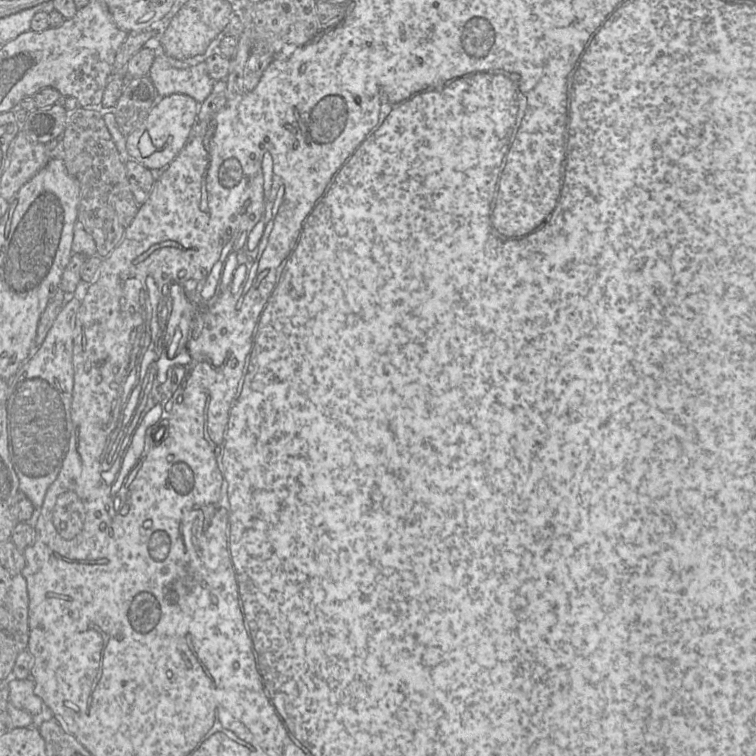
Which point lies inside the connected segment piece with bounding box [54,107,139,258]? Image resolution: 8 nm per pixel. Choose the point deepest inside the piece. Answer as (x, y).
(107, 207)

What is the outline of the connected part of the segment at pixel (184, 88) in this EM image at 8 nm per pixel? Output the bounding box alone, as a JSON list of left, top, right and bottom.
[148,56,215,104]

